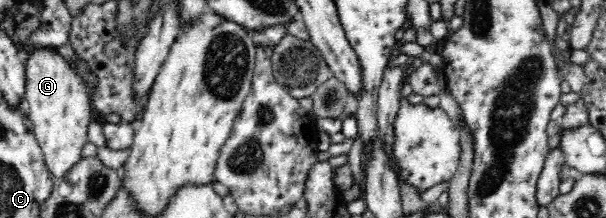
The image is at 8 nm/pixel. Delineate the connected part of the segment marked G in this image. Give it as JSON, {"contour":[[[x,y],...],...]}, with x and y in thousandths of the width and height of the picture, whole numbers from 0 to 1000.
{"contour":[[[59,225],[41,275],[45,537],[56,569],[56,619],[69,679],[74,752],[89,821],[107,812],[135,729],[135,683],[145,656],[145,573],[152,564],[150,422],[135,353],[111,298],[111,280],[84,225]]]}

